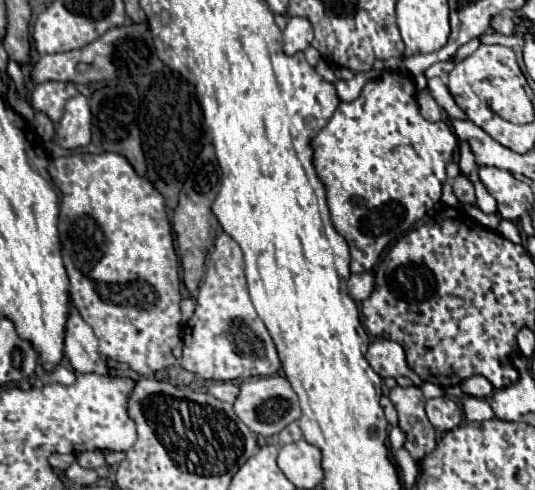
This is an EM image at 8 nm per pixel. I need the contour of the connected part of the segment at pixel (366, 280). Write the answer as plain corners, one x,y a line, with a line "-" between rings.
358,273
358,275
352,275
350,281
348,281
348,293
354,301
364,301
366,297
370,297
374,289
374,275
372,273

